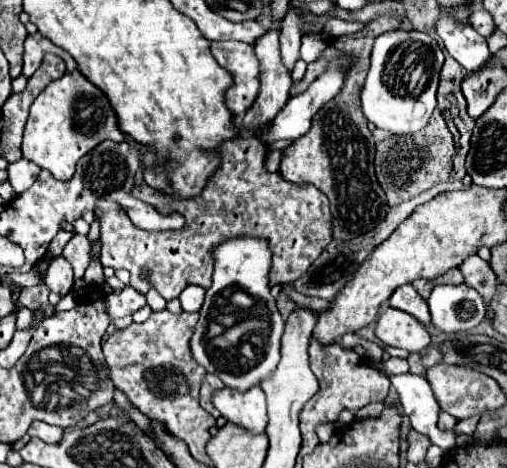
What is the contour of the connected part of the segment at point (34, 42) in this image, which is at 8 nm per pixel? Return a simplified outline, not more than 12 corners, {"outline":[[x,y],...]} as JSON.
{"outline":[[41,33],[25,41],[23,71],[31,77],[45,53],[59,55],[67,71],[77,69],[65,49],[53,45]]}

